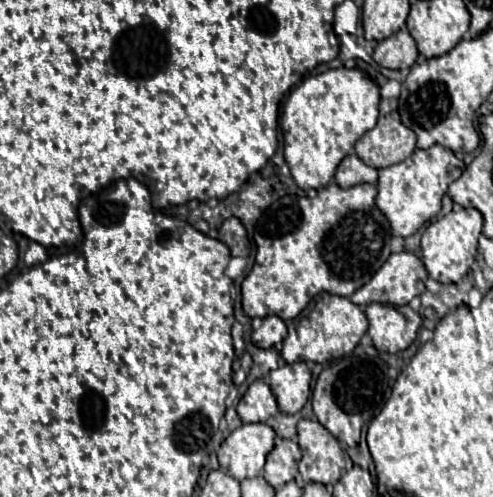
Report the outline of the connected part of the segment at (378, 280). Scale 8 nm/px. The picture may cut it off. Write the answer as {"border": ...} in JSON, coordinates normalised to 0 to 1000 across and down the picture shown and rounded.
{"border":[[[832,505],[795,509],[787,517],[787,525],[763,545],[763,553],[738,577],[730,577],[710,602],[714,602],[714,610],[722,610],[730,618],[742,618],[746,610],[828,614],[844,594],[856,594],[864,586],[864,573],[860,573],[864,561],[868,561],[868,545],[840,509],[832,509]]]}

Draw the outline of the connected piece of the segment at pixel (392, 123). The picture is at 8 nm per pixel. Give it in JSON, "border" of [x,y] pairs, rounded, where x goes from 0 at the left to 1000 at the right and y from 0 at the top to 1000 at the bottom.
{"border":[[[775,199],[763,256],[726,280],[718,300],[726,316],[759,340],[815,328],[840,308],[844,268],[815,252],[803,199]]]}

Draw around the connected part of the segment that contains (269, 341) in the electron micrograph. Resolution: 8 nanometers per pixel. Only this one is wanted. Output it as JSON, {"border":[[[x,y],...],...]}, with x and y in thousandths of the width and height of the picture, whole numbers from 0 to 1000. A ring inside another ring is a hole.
{"border":[[[548,634],[535,642],[531,658],[519,662],[511,670],[511,690],[519,698],[531,698],[531,702],[544,702],[544,698],[568,698],[568,690],[576,686],[584,662],[580,662],[580,650],[560,638],[560,634]]]}

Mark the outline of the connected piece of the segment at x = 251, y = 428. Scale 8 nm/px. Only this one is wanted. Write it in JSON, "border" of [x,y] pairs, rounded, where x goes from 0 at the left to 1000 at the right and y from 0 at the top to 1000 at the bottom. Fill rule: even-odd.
{"border":[[[495,851],[454,883],[442,928],[479,968],[519,960],[556,899],[556,879],[556,863],[540,851]]]}

